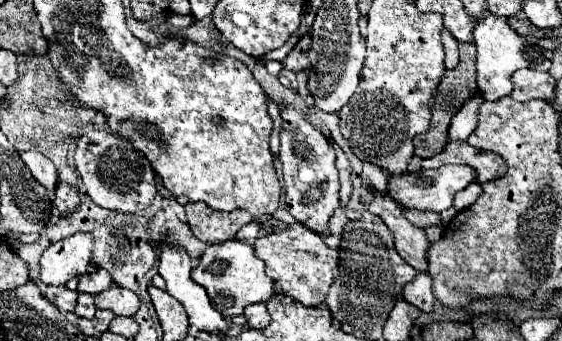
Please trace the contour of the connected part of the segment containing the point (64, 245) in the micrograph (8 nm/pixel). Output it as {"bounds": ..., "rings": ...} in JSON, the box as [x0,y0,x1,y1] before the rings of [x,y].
{"bounds":[39,232,93,286],"rings":[[[77,232],[55,242],[41,256],[39,280],[57,286],[93,270],[93,246],[91,232]]]}

